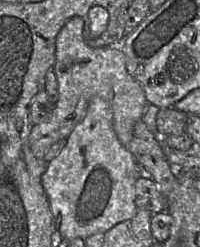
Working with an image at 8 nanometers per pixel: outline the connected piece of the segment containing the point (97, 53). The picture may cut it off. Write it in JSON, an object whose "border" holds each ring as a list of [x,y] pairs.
{"border":[[[74,16],[70,18],[56,37],[55,63],[52,68],[58,82],[58,100],[52,112],[40,123],[32,126],[28,137],[28,145],[38,159],[43,160],[47,150],[59,140],[66,140],[75,126],[86,115],[88,103],[92,97],[105,99],[113,115],[113,128],[120,143],[128,148],[132,139],[135,124],[142,119],[148,104],[142,86],[128,73],[126,58],[120,46],[93,48],[89,46],[83,35],[84,18]]]}

